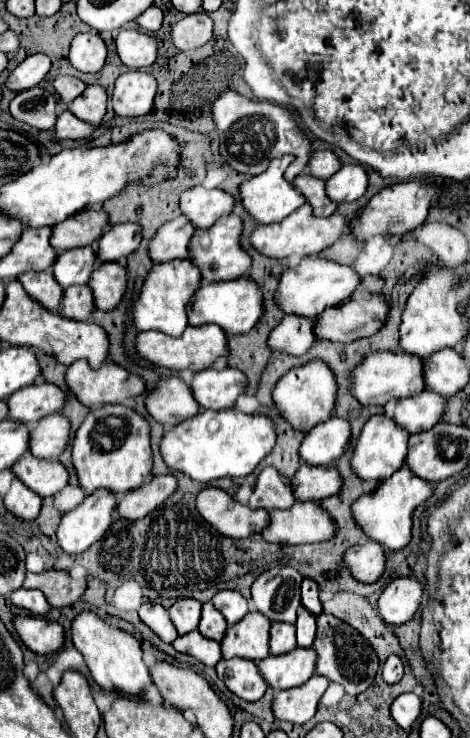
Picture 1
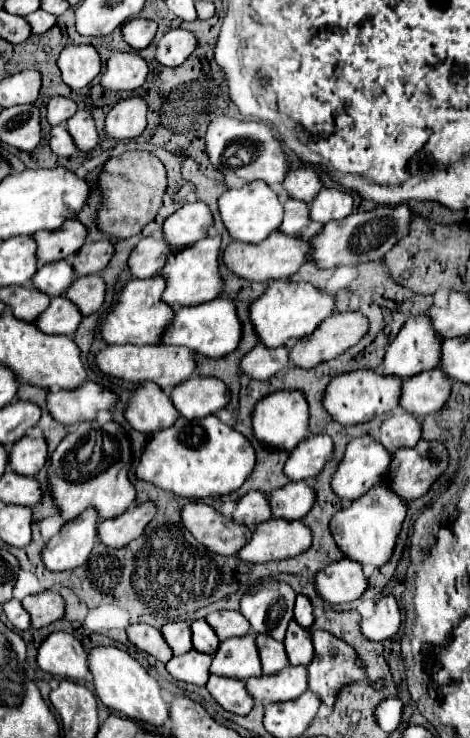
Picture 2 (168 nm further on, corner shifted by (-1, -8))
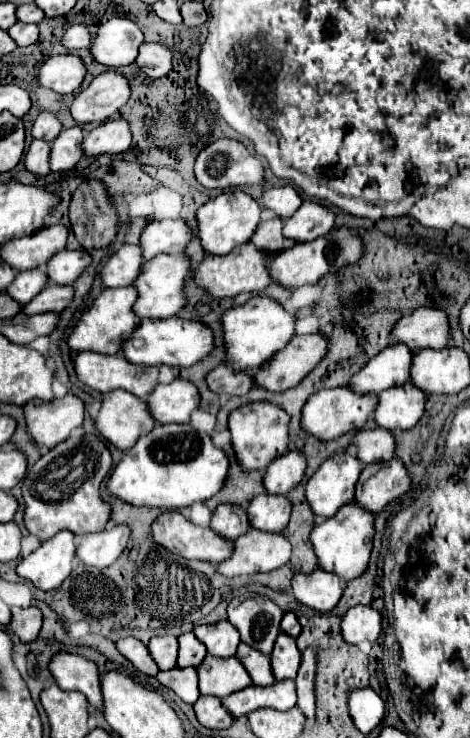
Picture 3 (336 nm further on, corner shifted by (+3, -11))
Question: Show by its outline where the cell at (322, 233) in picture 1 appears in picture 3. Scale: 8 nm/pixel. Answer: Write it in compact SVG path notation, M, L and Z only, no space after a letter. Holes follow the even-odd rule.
M243 243L241 247L235 247L229 255L207 255L193 271L193 281L213 299L227 299L227 297L235 297L239 293L251 293L257 289L265 289L271 283L269 273L265 271L265 259L267 255L263 255L257 247L253 247L253 243Z

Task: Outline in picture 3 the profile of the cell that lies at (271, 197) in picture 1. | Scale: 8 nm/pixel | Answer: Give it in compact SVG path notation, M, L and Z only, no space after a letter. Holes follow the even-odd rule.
M225 191L209 199L197 209L197 237L201 241L203 251L211 255L227 255L237 245L247 243L253 231L257 229L259 215L261 207L257 205L257 201L243 191Z

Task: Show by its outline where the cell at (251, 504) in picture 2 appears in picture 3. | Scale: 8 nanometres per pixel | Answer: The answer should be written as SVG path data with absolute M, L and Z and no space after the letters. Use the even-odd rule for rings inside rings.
M225 503L225 505L219 505L215 509L209 527L217 535L221 535L221 537L225 537L229 541L235 541L239 535L249 531L249 519L247 519L243 507Z

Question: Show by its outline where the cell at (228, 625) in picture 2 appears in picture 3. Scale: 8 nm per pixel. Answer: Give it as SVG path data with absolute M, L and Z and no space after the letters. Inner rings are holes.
M219 621L215 625L199 625L193 633L213 657L227 659L233 657L237 651L239 631L229 621Z

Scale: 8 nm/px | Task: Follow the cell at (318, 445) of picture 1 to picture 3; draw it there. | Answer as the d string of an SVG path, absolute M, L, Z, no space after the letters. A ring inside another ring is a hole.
M287 451L277 457L263 475L263 487L269 495L287 495L305 473L305 455L301 451Z

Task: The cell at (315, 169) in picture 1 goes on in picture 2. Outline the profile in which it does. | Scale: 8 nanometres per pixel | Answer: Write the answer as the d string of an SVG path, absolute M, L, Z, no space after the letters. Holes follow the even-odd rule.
M301 166L301 168L289 172L289 176L283 182L283 188L293 198L311 202L317 196L317 192L323 188L323 182L321 182L319 172L313 166Z

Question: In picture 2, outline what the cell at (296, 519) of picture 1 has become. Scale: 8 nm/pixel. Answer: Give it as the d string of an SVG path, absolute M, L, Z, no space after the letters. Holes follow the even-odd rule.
M277 520L261 522L253 538L239 550L239 558L245 562L269 562L295 558L311 546L313 534L301 520Z

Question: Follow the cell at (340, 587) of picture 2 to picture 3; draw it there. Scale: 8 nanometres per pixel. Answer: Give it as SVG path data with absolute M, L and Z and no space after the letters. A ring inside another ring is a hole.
M315 569L313 573L297 573L291 579L291 591L299 603L315 611L327 613L341 599L343 581L337 575Z

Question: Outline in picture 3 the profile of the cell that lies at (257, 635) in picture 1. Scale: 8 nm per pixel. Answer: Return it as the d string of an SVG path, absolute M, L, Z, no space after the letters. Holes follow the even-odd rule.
M207 655L203 663L197 667L199 673L199 691L201 695L211 695L225 699L227 695L241 691L251 685L251 679L237 661L237 657L217 659Z

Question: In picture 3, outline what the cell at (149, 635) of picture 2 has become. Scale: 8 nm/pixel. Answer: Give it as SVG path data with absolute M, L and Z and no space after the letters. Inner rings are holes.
M135 637L119 639L119 641L117 641L117 649L119 649L119 653L121 653L125 659L129 659L129 661L135 665L135 669L139 669L141 673L145 673L145 675L157 675L159 667L157 667L155 661L149 657L147 647L145 647L139 639L135 639Z

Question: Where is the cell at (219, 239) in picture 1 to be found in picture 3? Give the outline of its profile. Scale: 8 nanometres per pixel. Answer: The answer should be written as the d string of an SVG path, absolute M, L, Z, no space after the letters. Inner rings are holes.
M157 255L141 265L141 273L133 283L137 289L137 303L133 305L133 313L139 319L169 319L179 313L185 305L183 283L189 275L189 259L181 255Z

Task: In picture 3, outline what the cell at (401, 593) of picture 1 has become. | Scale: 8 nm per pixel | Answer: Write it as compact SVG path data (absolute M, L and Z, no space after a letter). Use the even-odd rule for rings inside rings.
M355 605L341 619L341 635L351 645L357 645L361 641L375 643L379 633L381 633L381 615L369 605Z

